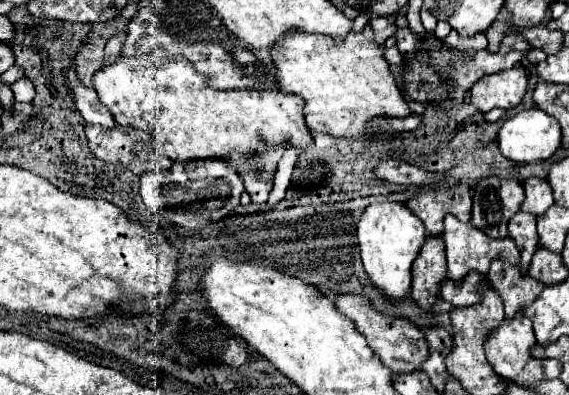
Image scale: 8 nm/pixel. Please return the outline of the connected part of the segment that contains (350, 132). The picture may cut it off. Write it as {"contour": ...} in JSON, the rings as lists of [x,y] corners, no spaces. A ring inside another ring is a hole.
{"contour":[[[368,25],[362,33],[350,33],[342,43],[334,43],[332,39],[324,39],[322,35],[284,35],[282,43],[270,51],[274,63],[278,67],[280,91],[300,95],[306,101],[306,123],[310,131],[328,133],[346,141],[374,141],[382,139],[378,127],[372,127],[370,121],[376,117],[408,117],[412,111],[404,101],[402,91],[398,89],[394,75],[390,73],[390,65],[384,57],[384,47],[378,45],[372,37],[372,27]]]}

